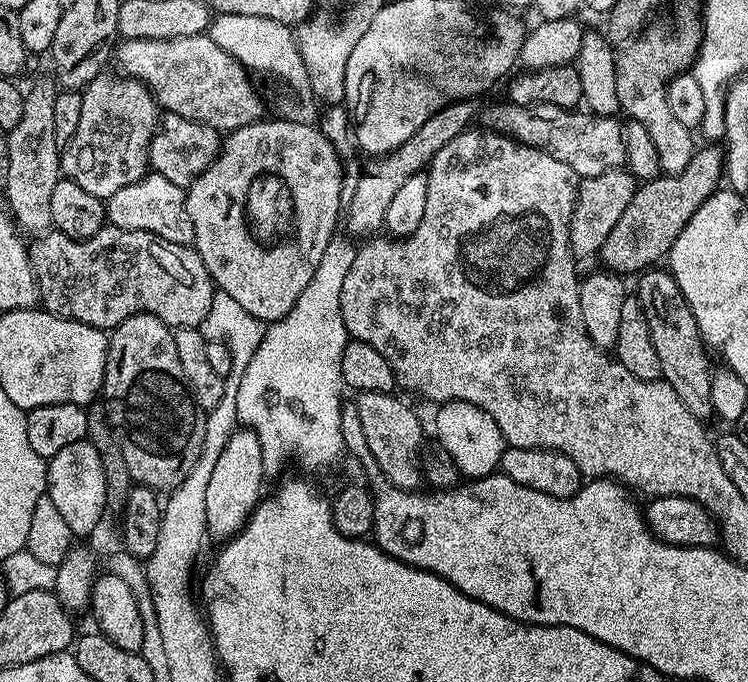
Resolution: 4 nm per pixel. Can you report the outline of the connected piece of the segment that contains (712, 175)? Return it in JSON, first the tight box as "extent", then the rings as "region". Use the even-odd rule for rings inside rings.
{"extent":[598,146,724,274],"region":[[[716,146],[697,147],[690,158],[690,166],[676,176],[661,174],[654,180],[643,181],[637,187],[630,206],[626,206],[622,218],[618,218],[614,230],[610,230],[606,242],[602,242],[598,253],[605,269],[617,274],[633,272],[639,274],[659,265],[674,246],[678,234],[690,222],[694,210],[706,202],[721,187],[724,180],[724,152]]]}

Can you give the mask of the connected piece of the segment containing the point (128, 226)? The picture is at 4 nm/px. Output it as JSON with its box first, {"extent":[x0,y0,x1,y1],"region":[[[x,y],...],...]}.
{"extent":[106,174,194,244],"region":[[[145,174],[138,182],[130,186],[122,186],[118,194],[114,194],[106,202],[106,220],[113,228],[122,230],[142,230],[175,244],[192,244],[194,238],[194,222],[190,222],[190,214],[186,214],[185,189],[174,186],[170,178],[162,178],[155,174]]]}

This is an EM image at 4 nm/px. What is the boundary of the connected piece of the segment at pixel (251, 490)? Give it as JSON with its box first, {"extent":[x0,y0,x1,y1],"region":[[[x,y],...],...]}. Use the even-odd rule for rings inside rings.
{"extent":[206,427,266,542],"region":[[[241,427],[233,432],[226,442],[226,448],[218,457],[218,463],[210,473],[210,482],[206,490],[206,526],[207,535],[223,542],[232,539],[244,524],[252,517],[252,512],[262,499],[260,487],[264,484],[266,473],[262,466],[262,446],[258,438],[249,430]]]}

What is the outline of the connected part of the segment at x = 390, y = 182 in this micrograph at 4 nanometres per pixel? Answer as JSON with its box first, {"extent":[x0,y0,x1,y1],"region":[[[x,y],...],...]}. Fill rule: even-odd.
{"extent":[346,99,478,237],"region":[[[475,99],[455,100],[453,104],[447,104],[442,110],[438,110],[430,118],[426,118],[426,122],[422,122],[422,126],[414,134],[410,134],[410,138],[406,138],[406,142],[401,148],[395,148],[393,152],[381,155],[373,162],[369,168],[363,169],[362,175],[356,181],[355,190],[347,197],[346,200],[346,218],[348,214],[348,228],[353,232],[353,237],[367,237],[369,234],[376,234],[384,227],[384,219],[386,218],[386,206],[390,206],[390,201],[394,199],[394,194],[406,183],[406,178],[414,178],[414,174],[424,172],[427,165],[438,154],[438,150],[442,150],[442,146],[446,146],[446,142],[454,142],[454,138],[458,138],[458,134],[469,131],[472,119],[477,119],[478,108],[476,112]]]}

